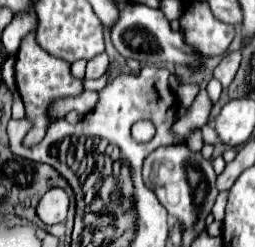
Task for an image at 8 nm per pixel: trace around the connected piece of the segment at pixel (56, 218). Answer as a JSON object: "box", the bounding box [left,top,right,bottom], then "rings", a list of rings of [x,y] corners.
{"box":[37,188,69,224],"rings":[[[53,188],[37,204],[37,216],[45,224],[59,224],[59,222],[65,220],[67,208],[69,208],[69,198],[67,198],[65,190]]]}

